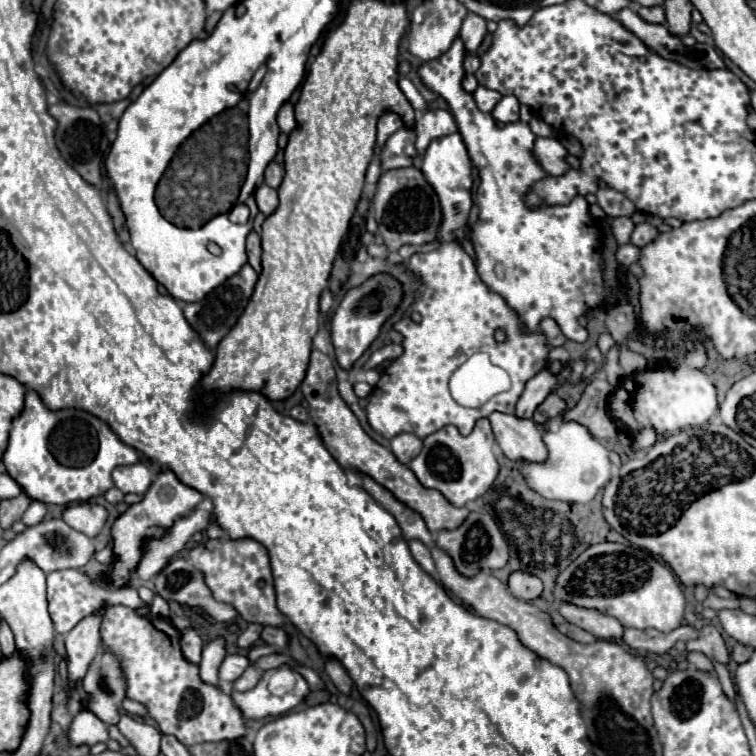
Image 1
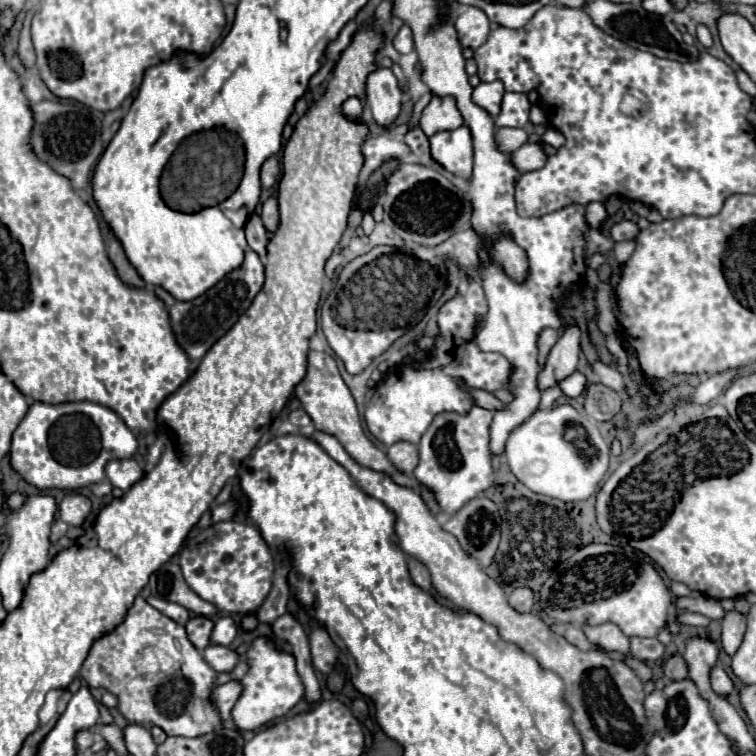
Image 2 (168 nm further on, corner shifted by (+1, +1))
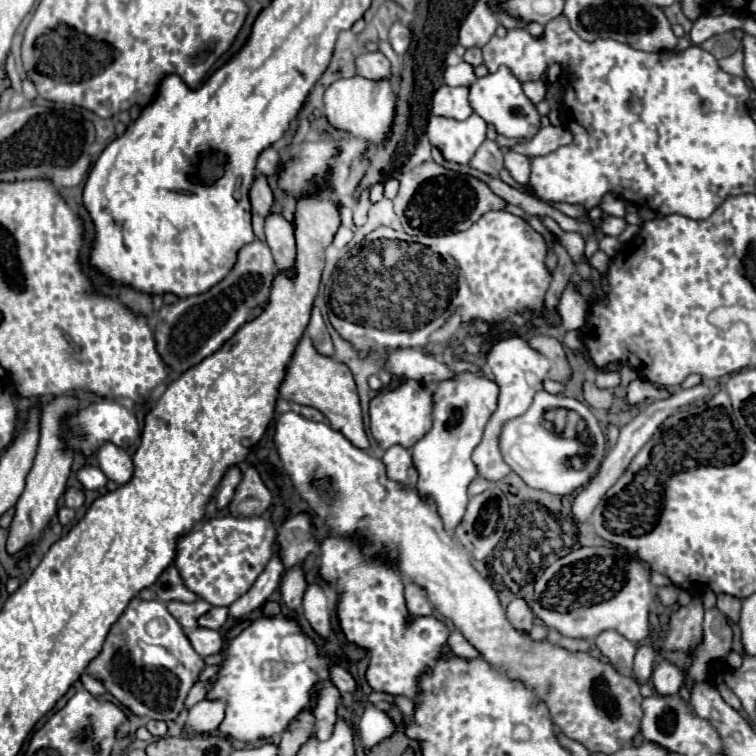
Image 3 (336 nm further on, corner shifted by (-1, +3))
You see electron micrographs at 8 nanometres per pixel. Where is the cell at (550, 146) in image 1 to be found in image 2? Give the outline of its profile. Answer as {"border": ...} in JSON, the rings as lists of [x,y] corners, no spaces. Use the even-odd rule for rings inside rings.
{"border":[[[542,140],[538,142],[528,142],[524,146],[520,146],[520,150],[512,152],[512,164],[520,170],[520,172],[532,172],[532,170],[540,170],[548,160],[548,154],[544,152],[544,144]]]}

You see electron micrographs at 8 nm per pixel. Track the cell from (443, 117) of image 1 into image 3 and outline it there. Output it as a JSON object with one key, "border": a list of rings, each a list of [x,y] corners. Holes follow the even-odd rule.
{"border":[[[440,86],[432,100],[432,114],[446,116],[454,120],[466,120],[472,114],[472,108],[468,104],[468,88],[466,86]]]}

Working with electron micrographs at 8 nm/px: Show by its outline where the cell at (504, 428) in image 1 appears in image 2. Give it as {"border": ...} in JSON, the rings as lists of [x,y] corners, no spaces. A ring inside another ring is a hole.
{"border":[[[474,390],[474,392],[472,392],[472,398],[474,398],[474,402],[476,402],[480,408],[486,408],[486,410],[492,410],[492,412],[504,410],[504,404],[502,404],[494,394],[488,394],[488,392],[484,392],[484,390]]]}

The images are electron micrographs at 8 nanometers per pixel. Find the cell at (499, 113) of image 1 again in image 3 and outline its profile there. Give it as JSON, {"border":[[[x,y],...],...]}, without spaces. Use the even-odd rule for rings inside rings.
{"border":[[[542,80],[526,82],[526,84],[524,84],[524,92],[526,92],[526,96],[528,96],[534,104],[538,104],[538,102],[542,102],[544,96],[546,96],[546,84],[544,84]]]}

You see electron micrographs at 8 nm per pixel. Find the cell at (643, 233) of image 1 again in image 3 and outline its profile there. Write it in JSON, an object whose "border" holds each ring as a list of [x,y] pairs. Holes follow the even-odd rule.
{"border":[[[604,214],[600,218],[600,224],[598,224],[598,230],[606,236],[620,236],[620,232],[626,228],[626,220],[624,218],[616,218],[616,216],[608,216]]]}

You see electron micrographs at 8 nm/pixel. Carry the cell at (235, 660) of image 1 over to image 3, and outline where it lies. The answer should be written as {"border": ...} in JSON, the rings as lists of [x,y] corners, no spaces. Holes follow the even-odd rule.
{"border":[[[196,626],[194,630],[186,632],[192,648],[200,654],[200,656],[210,656],[210,654],[216,654],[222,650],[224,646],[224,640],[222,636],[216,632],[216,630],[210,630],[210,628],[200,628]]]}

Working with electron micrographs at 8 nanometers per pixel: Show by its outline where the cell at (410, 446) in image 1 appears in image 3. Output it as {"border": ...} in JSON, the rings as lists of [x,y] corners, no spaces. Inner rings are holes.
{"border":[[[392,446],[386,450],[384,454],[384,466],[386,466],[386,474],[390,480],[402,484],[404,488],[414,488],[416,486],[416,478],[418,472],[412,464],[412,452],[404,446]]]}

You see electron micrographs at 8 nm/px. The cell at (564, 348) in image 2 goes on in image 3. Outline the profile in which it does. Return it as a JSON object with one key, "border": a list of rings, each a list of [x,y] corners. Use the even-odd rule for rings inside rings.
{"border":[[[568,282],[568,286],[562,292],[560,304],[558,304],[560,328],[564,332],[568,332],[568,330],[580,330],[580,326],[584,326],[586,312],[588,312],[588,302],[578,292],[578,286],[574,282]]]}

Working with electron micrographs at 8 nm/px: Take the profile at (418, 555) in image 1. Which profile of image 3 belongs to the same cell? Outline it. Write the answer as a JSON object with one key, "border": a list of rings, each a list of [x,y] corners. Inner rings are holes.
{"border":[[[406,584],[406,608],[408,608],[408,620],[414,620],[418,616],[430,616],[434,612],[432,604],[426,600],[426,592],[418,588],[416,584]]]}

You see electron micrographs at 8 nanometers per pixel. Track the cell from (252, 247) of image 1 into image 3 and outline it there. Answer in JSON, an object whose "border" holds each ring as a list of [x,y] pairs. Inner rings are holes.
{"border":[[[258,174],[256,180],[252,182],[252,188],[250,188],[250,204],[252,204],[252,226],[254,226],[254,234],[264,240],[264,220],[266,216],[270,214],[270,206],[274,202],[274,196],[272,196],[272,190],[268,186],[268,180],[266,176]]]}

